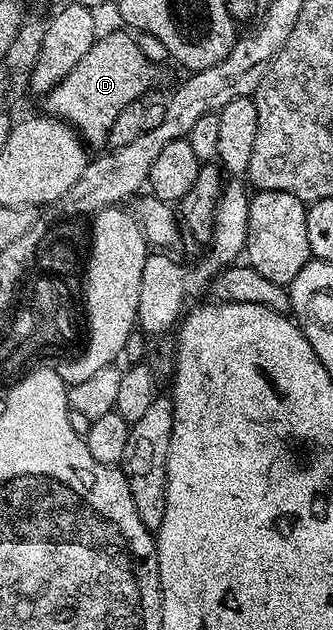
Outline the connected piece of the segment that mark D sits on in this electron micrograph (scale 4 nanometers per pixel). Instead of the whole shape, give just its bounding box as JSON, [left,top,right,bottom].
[44,31,158,149]

